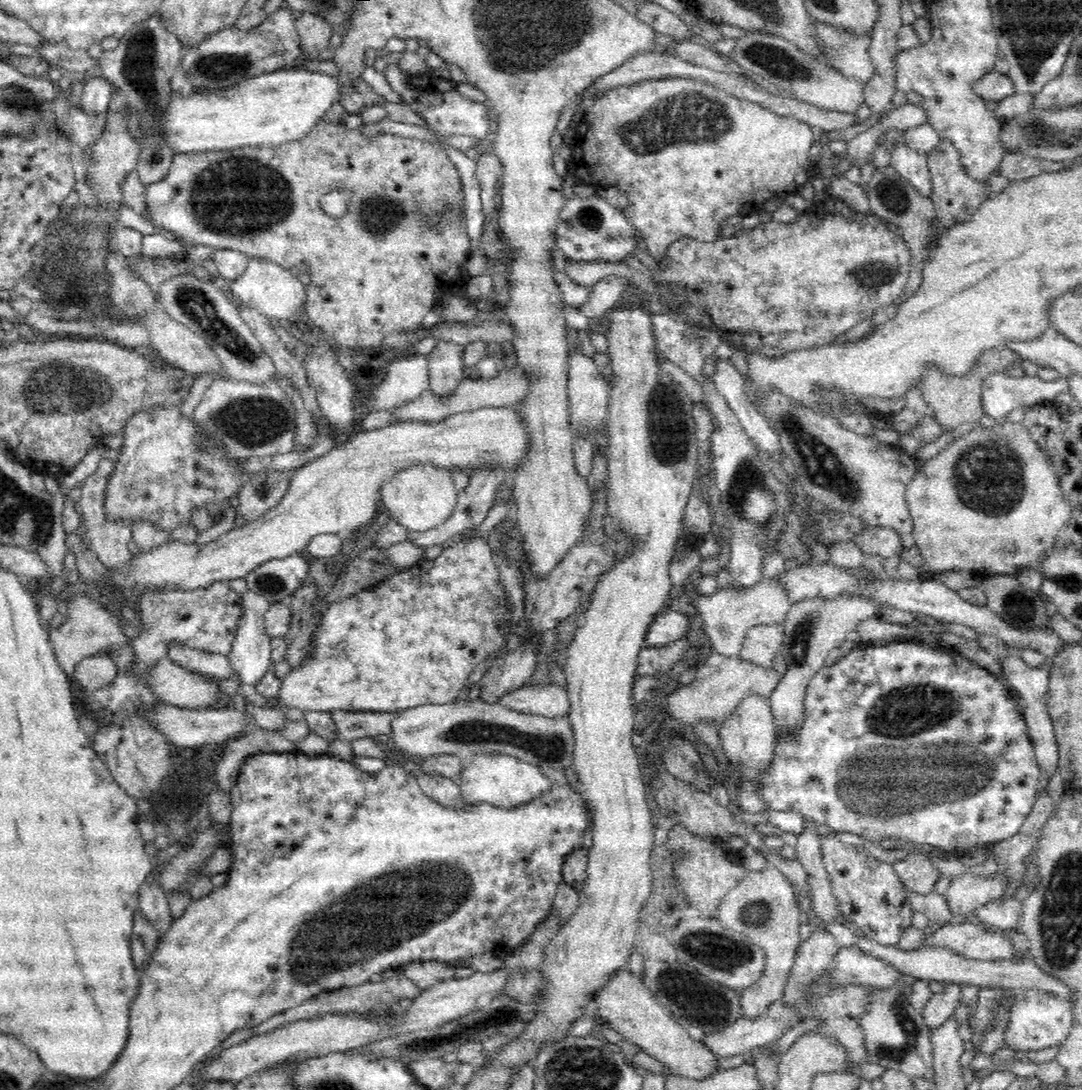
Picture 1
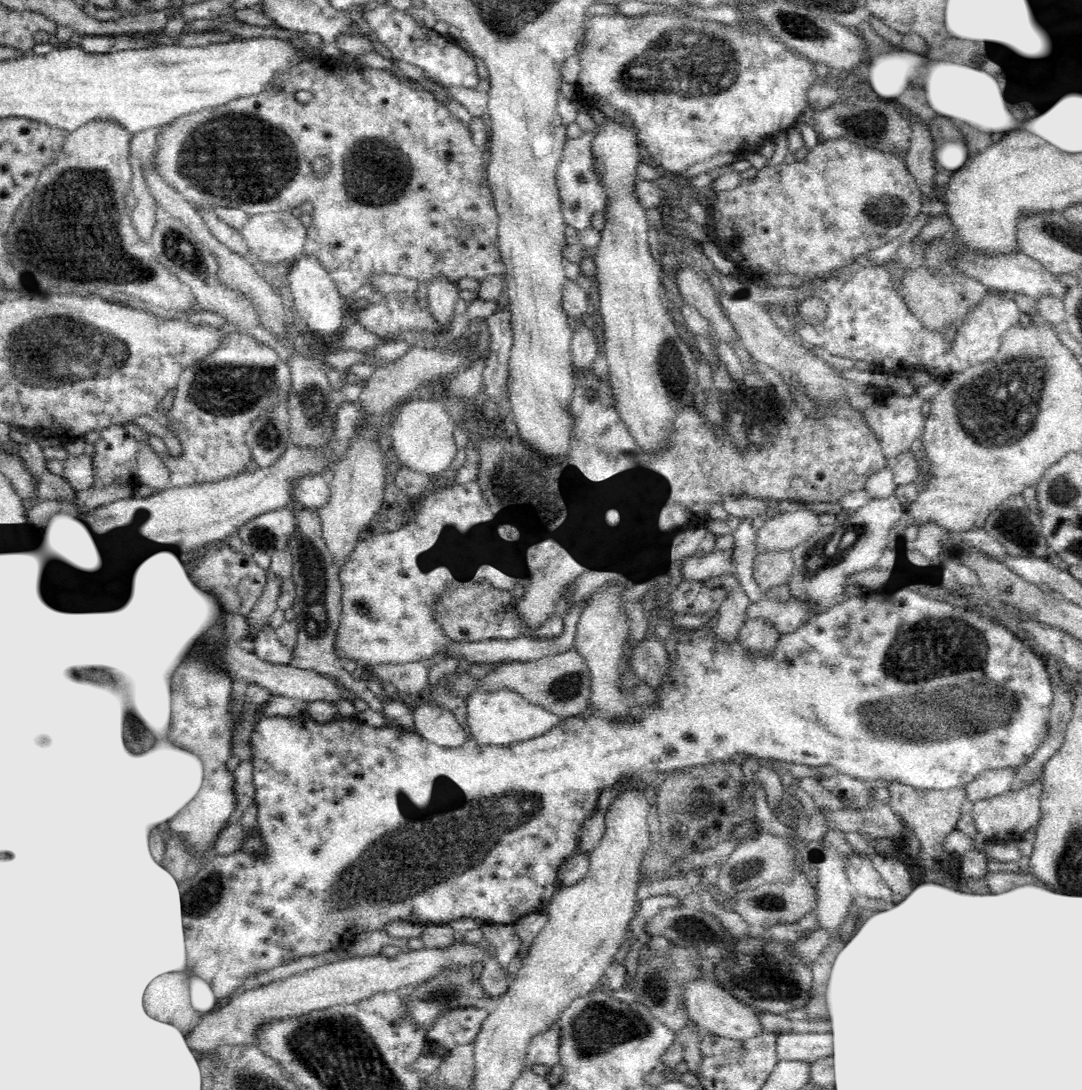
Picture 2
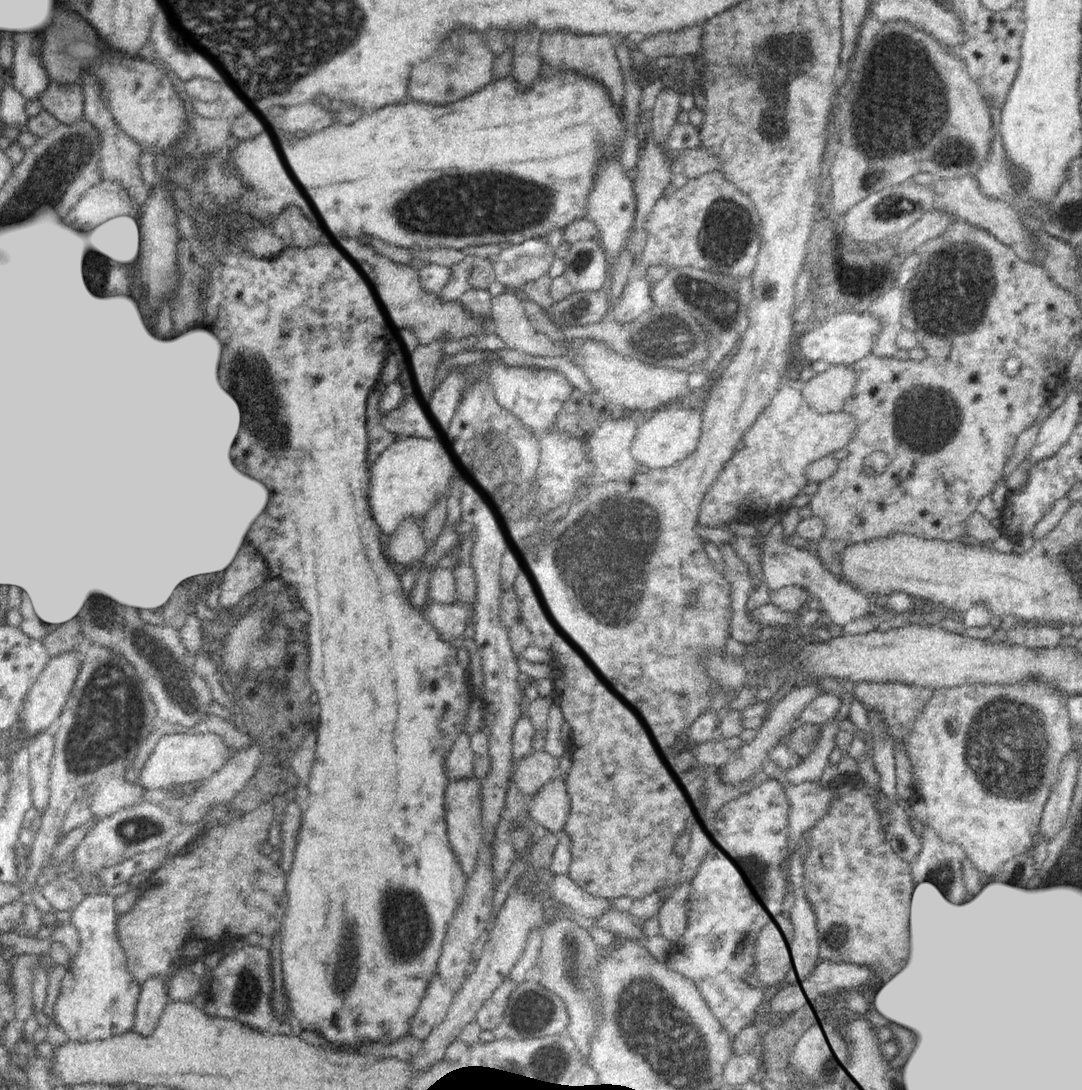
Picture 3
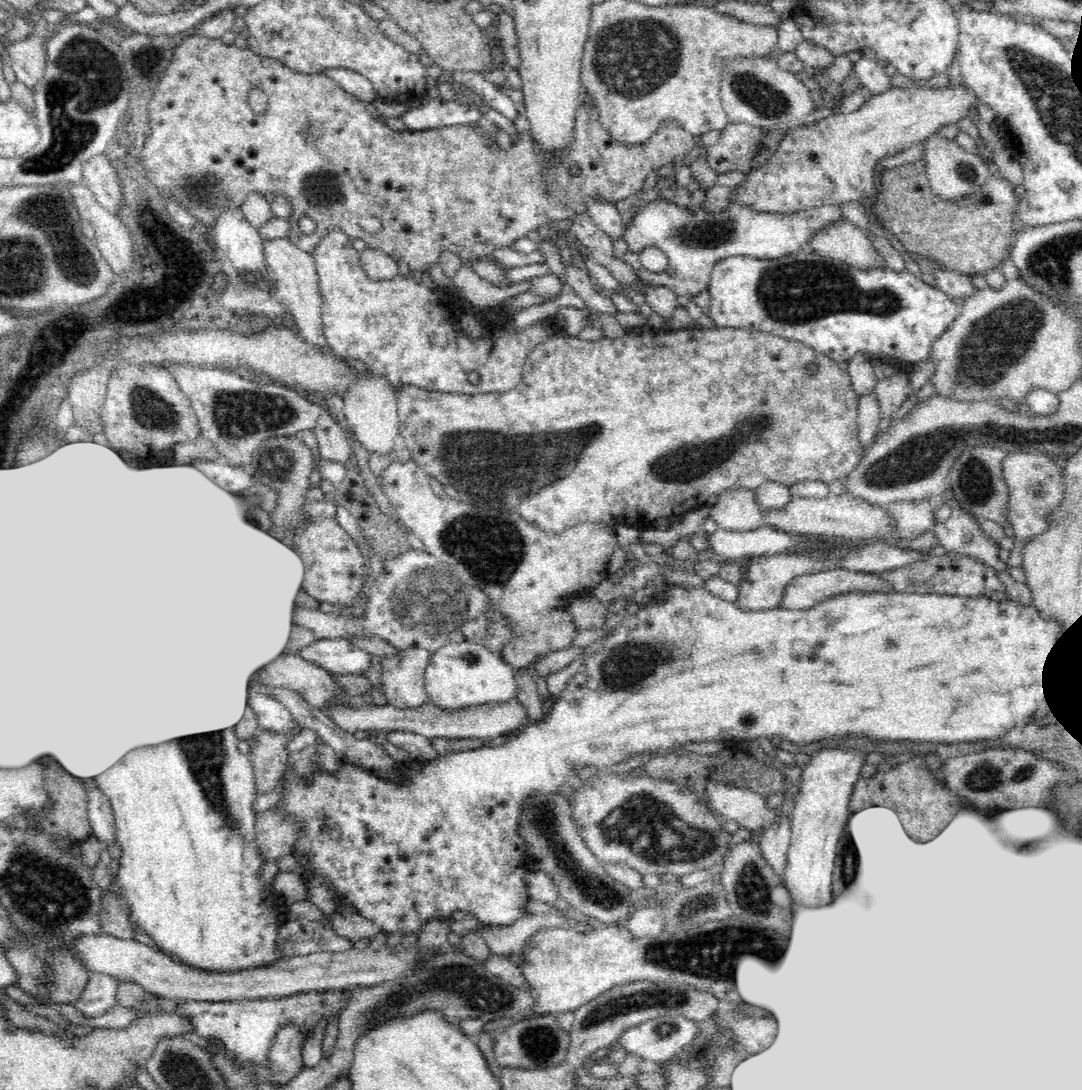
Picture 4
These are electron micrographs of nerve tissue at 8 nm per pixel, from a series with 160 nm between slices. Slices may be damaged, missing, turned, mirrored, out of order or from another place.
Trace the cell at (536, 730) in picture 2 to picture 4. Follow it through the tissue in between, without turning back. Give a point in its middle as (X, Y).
(460, 677)

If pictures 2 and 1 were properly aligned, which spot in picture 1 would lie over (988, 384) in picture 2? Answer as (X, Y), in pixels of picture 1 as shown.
(983, 442)

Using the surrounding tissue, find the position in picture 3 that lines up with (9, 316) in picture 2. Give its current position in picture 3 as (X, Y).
(820, 41)

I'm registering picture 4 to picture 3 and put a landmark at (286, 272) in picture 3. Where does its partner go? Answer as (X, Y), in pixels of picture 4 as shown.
(285, 856)

